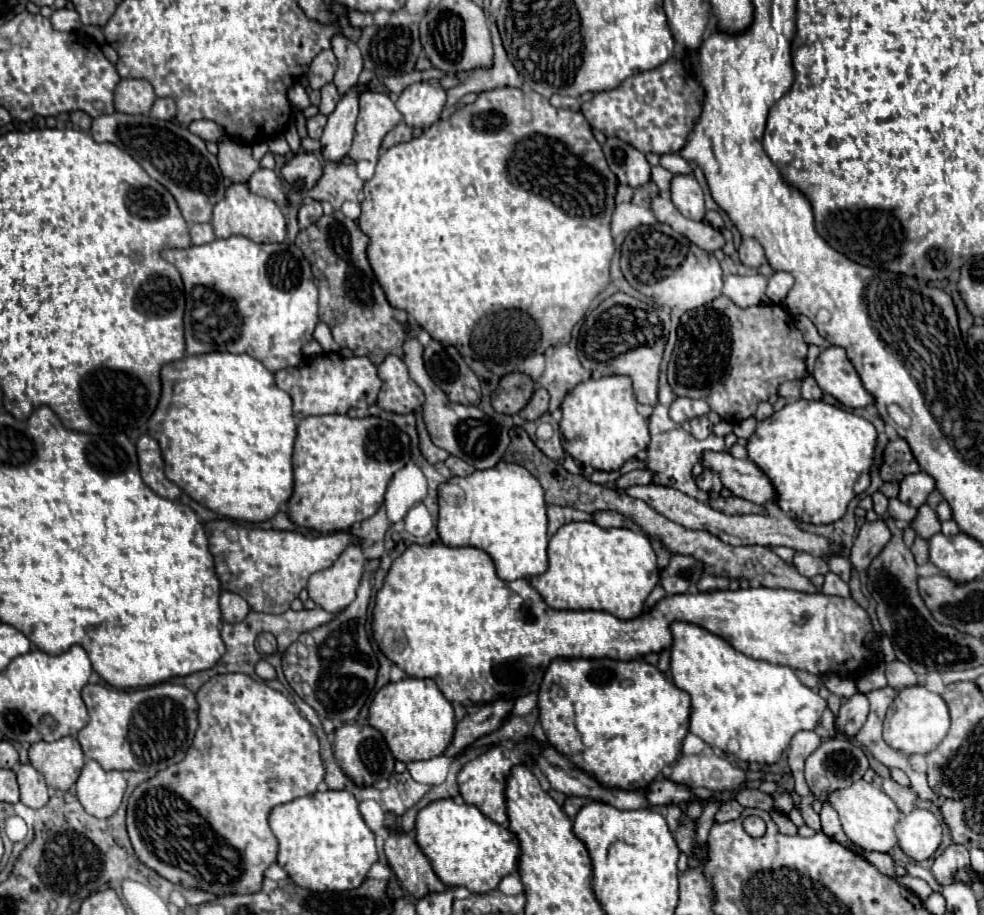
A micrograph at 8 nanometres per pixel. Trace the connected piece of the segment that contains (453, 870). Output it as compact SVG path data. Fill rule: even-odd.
M453 798L435 800L429 808L423 808L417 814L415 834L417 844L445 886L465 886L475 894L485 894L495 890L519 864L521 846L517 836L509 828L489 820L479 808L455 802Z

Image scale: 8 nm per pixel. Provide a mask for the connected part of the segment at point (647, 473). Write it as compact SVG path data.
M633 470L625 476L621 476L617 482L613 482L611 486L613 488L629 488L629 486L635 486L635 484L651 484L655 480L653 472L651 470Z

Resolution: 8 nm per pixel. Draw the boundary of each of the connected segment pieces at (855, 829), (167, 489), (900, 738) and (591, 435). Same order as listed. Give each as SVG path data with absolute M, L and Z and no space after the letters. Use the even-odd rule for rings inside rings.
M857 780L849 788L833 792L829 796L829 800L831 800L833 808L837 810L841 826L851 842L863 846L865 850L875 850L875 852L891 852L897 846L895 826L897 826L901 812L895 806L895 802L881 788L877 788L865 780Z
M149 434L141 436L137 440L137 454L139 454L139 468L141 468L141 476L145 484L157 496L177 500L181 496L181 490L165 476L165 464L163 464L163 456L161 456L157 440L151 438Z
M915 684L899 690L897 698L889 706L883 724L883 738L895 750L907 754L927 754L947 736L947 730L949 730L949 708L945 700L935 692L929 692L925 686Z
M601 376L589 378L573 388L563 404L563 418L559 422L563 434L563 448L573 460L595 470L619 470L627 460L649 444L649 422L637 410L633 384L629 376Z

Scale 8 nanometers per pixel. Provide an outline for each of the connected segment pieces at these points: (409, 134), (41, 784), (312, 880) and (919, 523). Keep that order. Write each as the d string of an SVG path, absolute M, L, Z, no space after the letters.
M399 122L383 140L383 148L391 148L399 142L409 142L413 138L413 130L405 124L405 122Z
M21 764L17 770L17 782L21 790L21 802L29 808L41 808L49 800L49 790L43 776L31 766Z
M345 790L315 792L275 806L269 816L269 826L279 840L277 864L289 872L295 884L313 892L359 888L379 858L375 832L365 824L355 796Z
M923 504L923 506L919 508L919 514L917 514L917 518L911 522L911 526L913 526L915 532L917 532L921 538L925 538L925 540L929 540L933 534L941 532L939 518L937 518L935 510L933 510L931 506L927 506L927 504Z

